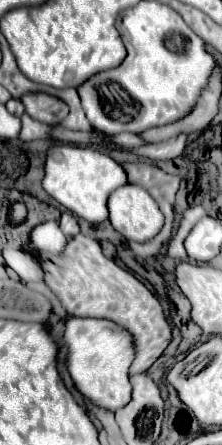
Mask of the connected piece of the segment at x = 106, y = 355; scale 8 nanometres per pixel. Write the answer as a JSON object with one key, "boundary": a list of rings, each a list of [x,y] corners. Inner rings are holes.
{"boundary":[[[67,318],[65,328],[65,344],[67,344],[67,369],[77,390],[89,398],[93,404],[105,410],[119,410],[131,400],[131,382],[129,368],[133,364],[135,348],[133,336],[119,324],[97,318]]]}

